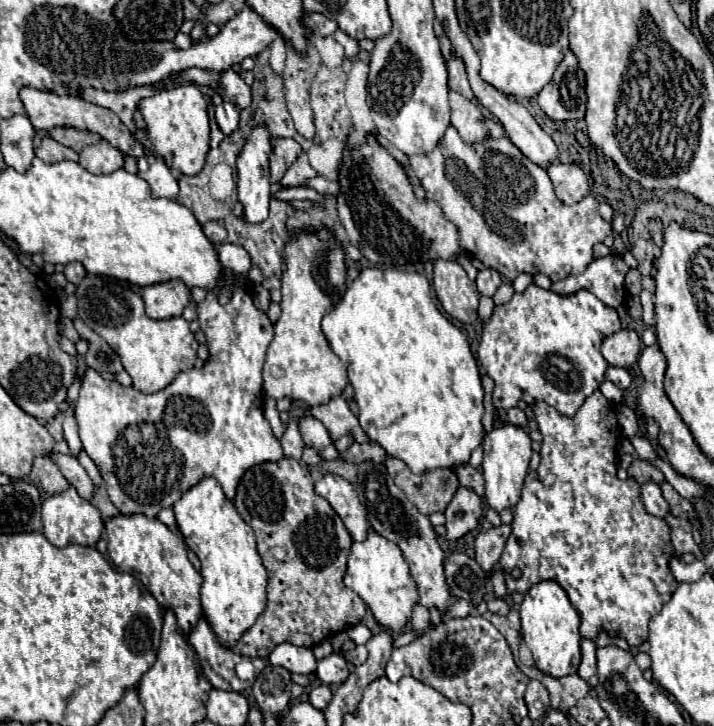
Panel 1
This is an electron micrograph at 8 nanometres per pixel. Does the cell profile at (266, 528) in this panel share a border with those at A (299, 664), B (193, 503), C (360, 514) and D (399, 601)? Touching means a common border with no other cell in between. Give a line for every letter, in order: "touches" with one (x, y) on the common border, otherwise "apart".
A: touches (288, 642)
B: touches (262, 564)
C: touches (334, 510)
D: touches (346, 585)

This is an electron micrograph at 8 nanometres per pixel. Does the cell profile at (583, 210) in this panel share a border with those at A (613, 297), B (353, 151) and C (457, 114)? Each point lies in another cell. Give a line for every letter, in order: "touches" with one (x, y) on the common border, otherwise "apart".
A: touches (574, 274)
B: touches (450, 222)
C: touches (463, 140)

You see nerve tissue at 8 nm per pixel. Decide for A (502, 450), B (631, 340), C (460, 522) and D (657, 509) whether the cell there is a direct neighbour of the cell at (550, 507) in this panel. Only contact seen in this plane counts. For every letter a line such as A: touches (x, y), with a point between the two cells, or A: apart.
A: touches (521, 490)
B: apart
C: apart
D: touches (646, 508)

